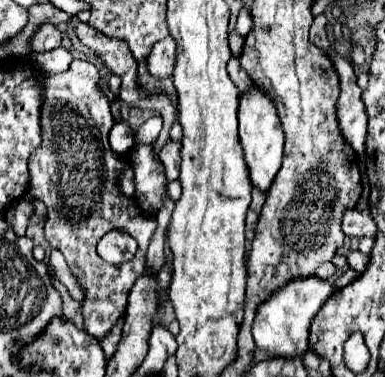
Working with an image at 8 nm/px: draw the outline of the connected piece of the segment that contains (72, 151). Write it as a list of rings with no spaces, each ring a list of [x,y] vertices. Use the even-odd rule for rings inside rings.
[[[74,59],[68,71],[46,75],[42,85],[46,91],[42,105],[42,145],[28,161],[28,193],[48,207],[46,239],[52,249],[62,251],[72,275],[86,291],[82,303],[86,331],[102,339],[126,311],[130,289],[146,265],[146,249],[156,231],[156,219],[146,217],[132,199],[120,193],[118,173],[128,161],[114,155],[108,143],[114,119],[106,95],[98,89],[98,69],[88,61]],[[112,229],[126,231],[140,241],[140,265],[108,265],[98,257],[96,243]]]

